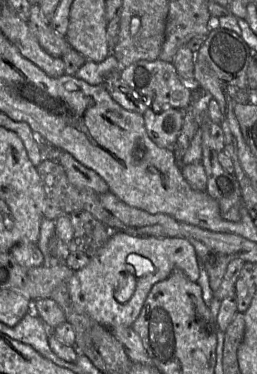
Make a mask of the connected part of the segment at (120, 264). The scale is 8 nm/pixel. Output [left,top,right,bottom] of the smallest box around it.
[68,231,199,327]

